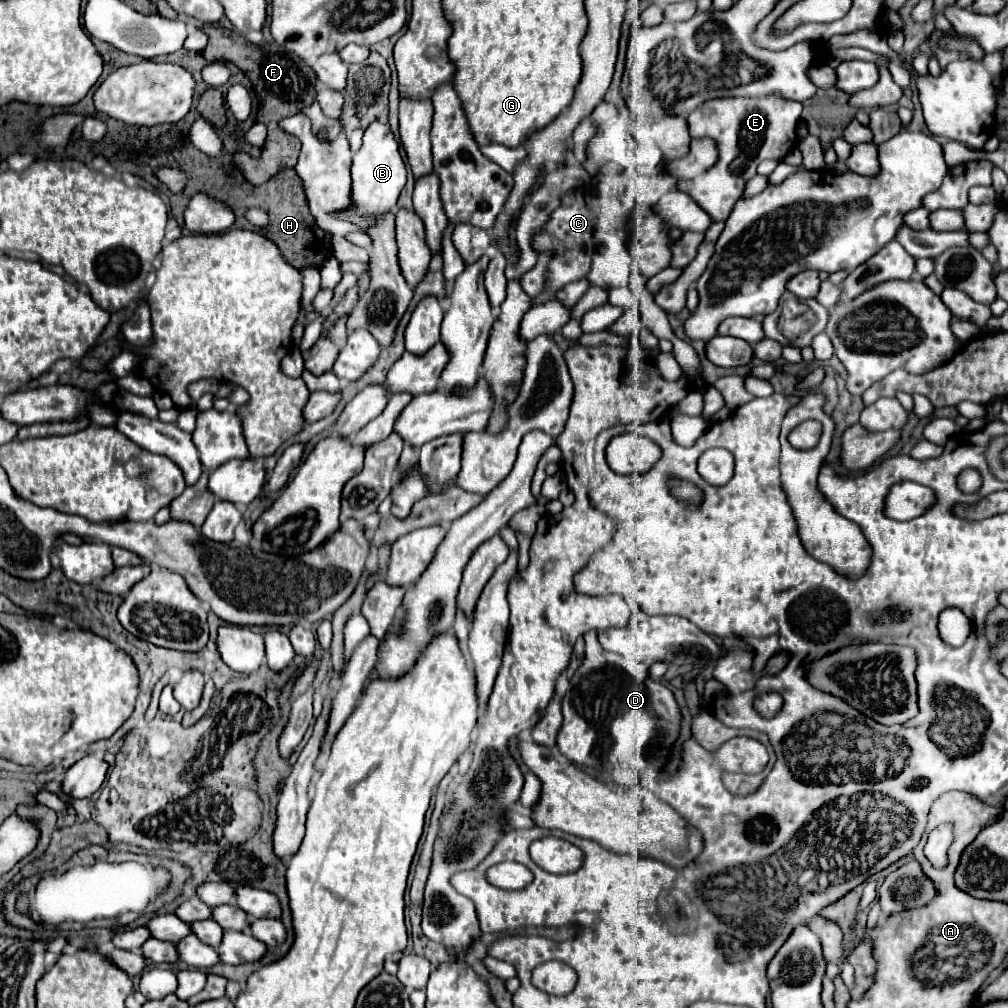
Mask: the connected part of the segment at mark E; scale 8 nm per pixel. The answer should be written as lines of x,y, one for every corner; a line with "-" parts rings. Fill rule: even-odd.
775,94
769,98
717,98
703,102
687,116
689,132
693,138
713,138
719,146
719,162
695,180
677,182
677,188
687,192
713,220
725,222
729,210
741,198
745,182
757,174
757,164
767,158
785,158
797,144
793,142
797,140
797,126
799,138
807,136
805,126
799,122
801,112
801,102
777,98

